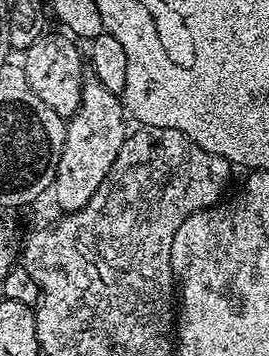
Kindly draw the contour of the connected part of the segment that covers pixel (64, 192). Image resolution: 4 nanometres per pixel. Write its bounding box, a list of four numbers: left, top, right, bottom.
[51,78,127,212]

